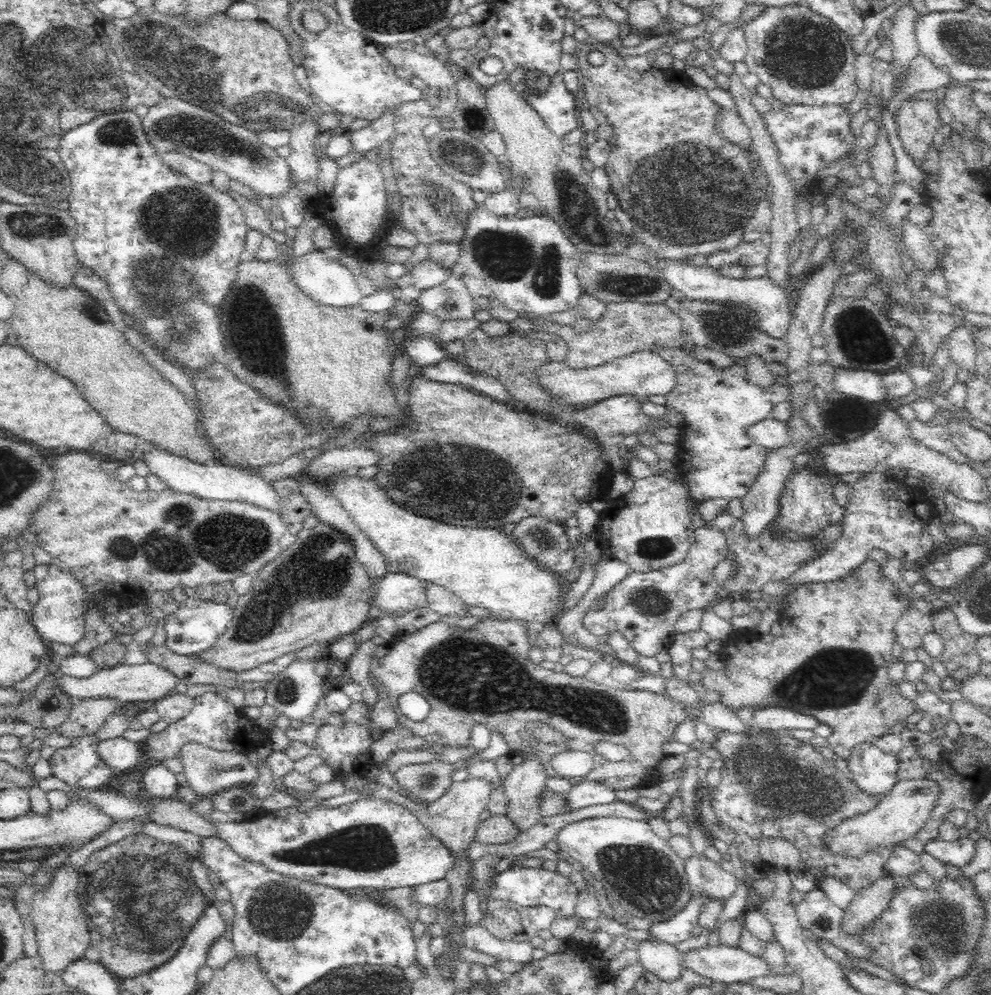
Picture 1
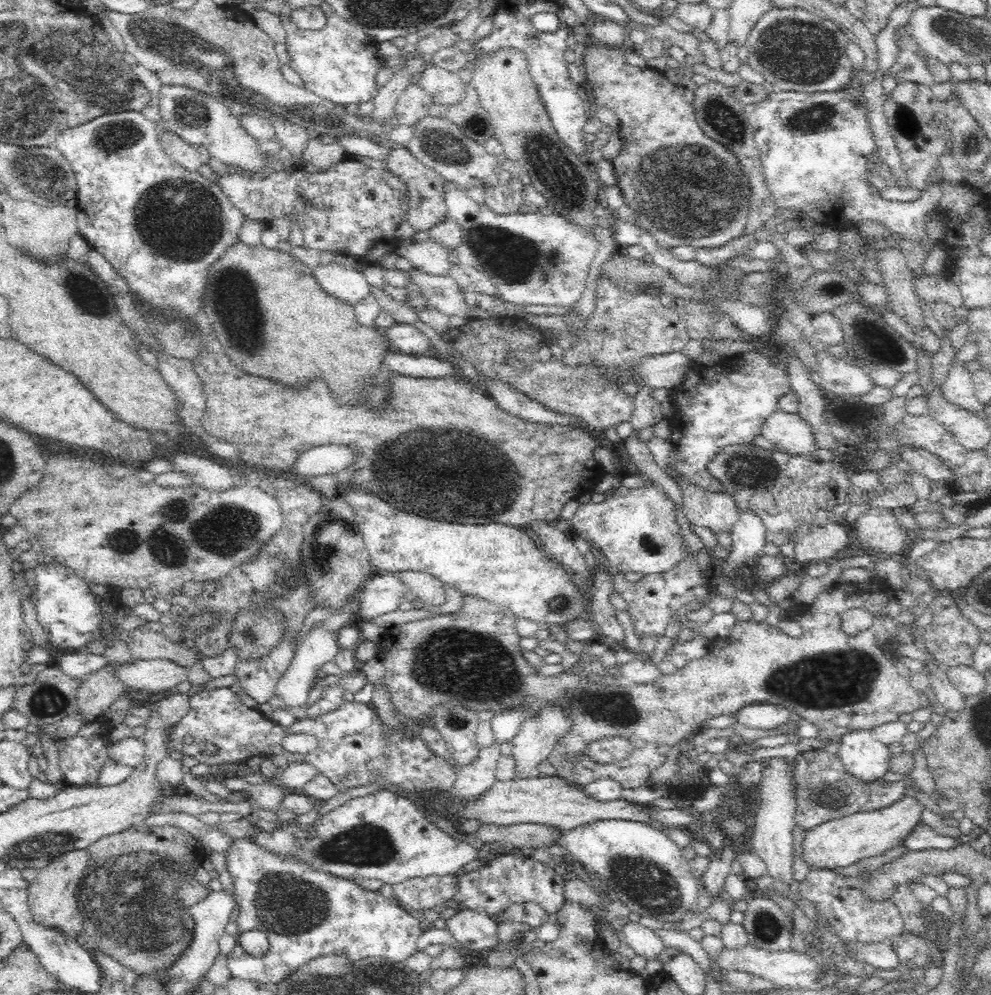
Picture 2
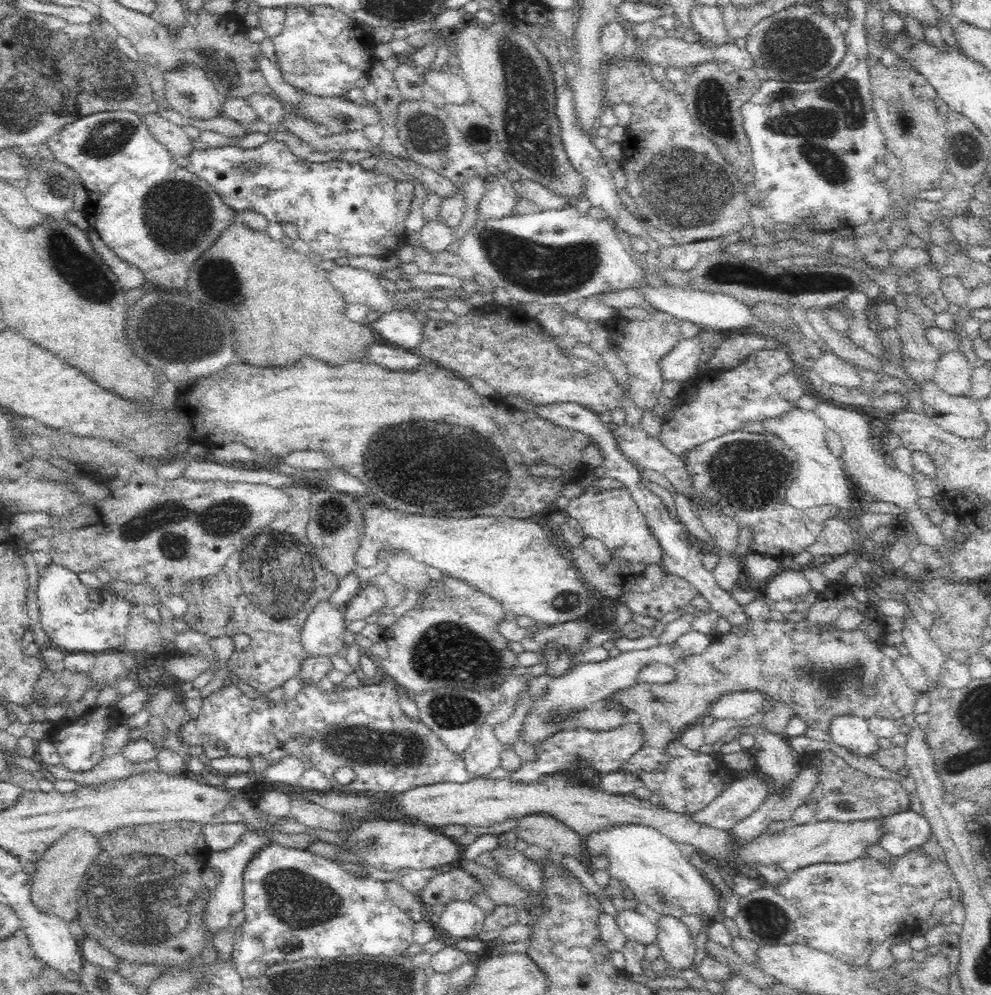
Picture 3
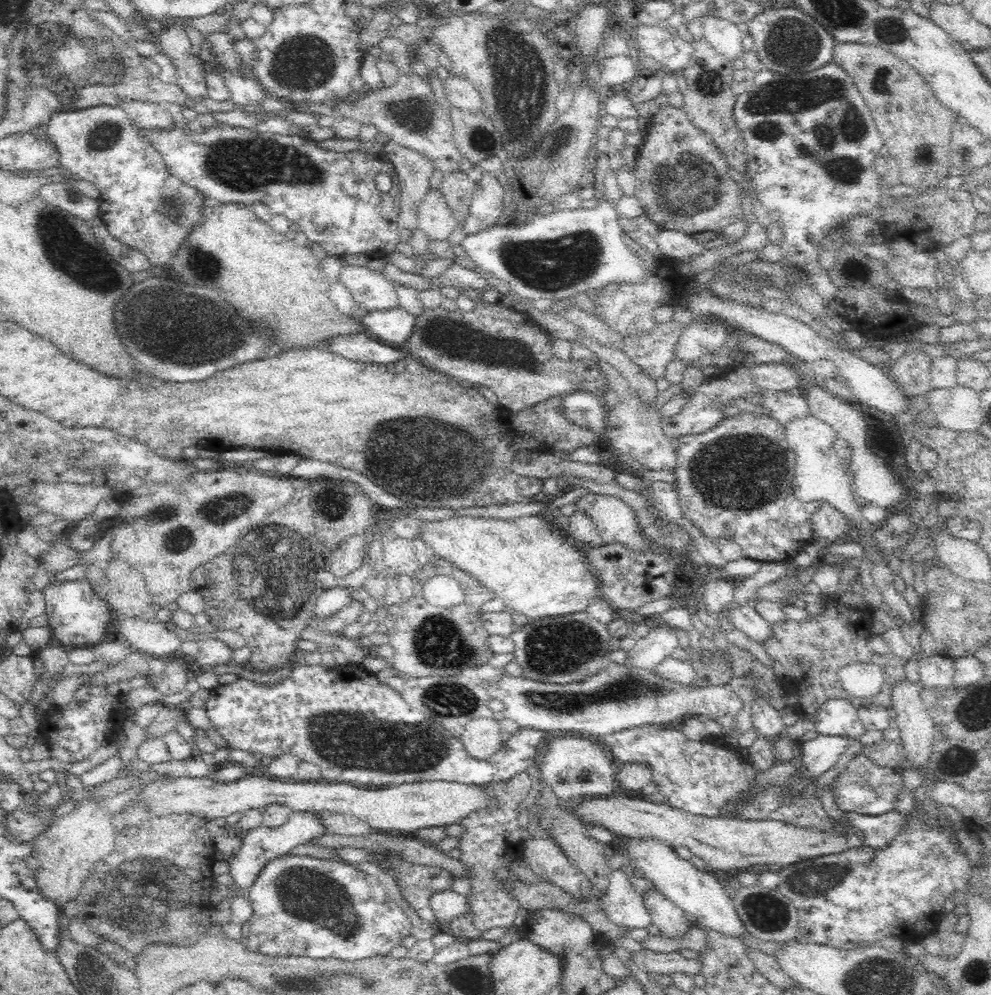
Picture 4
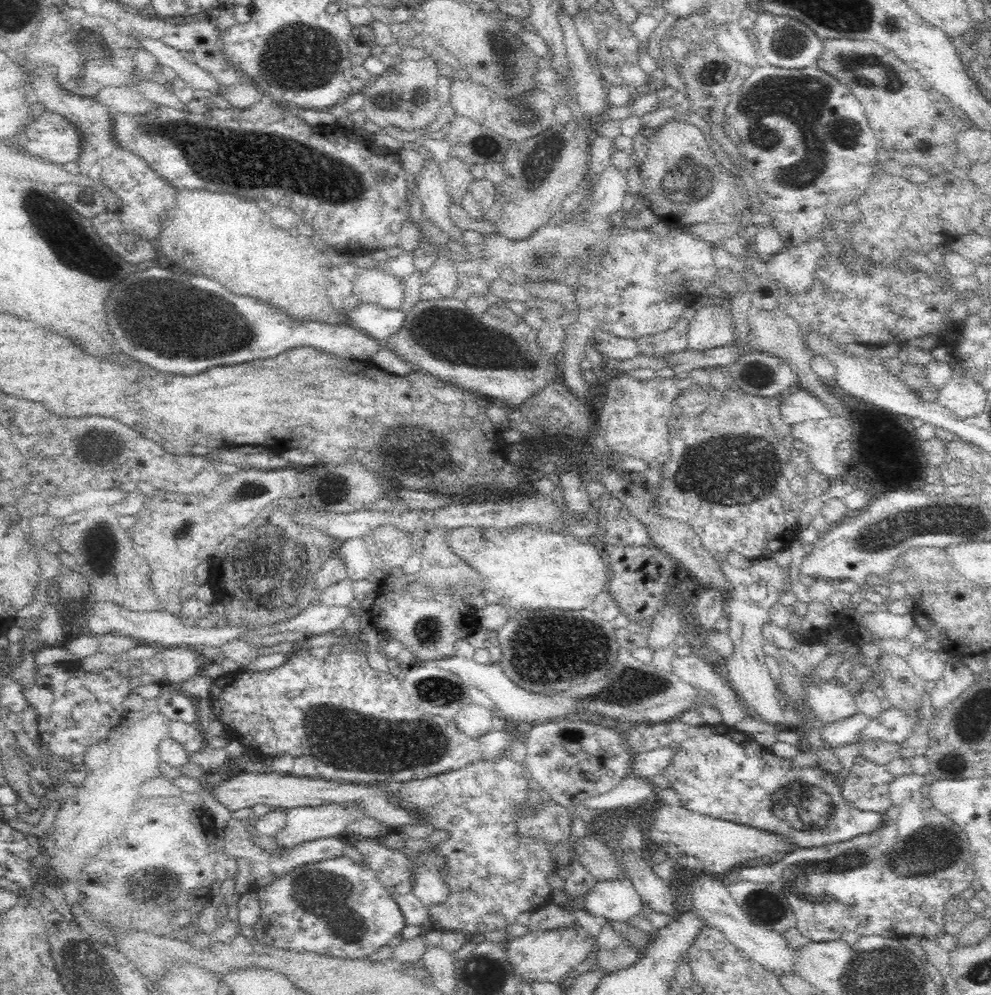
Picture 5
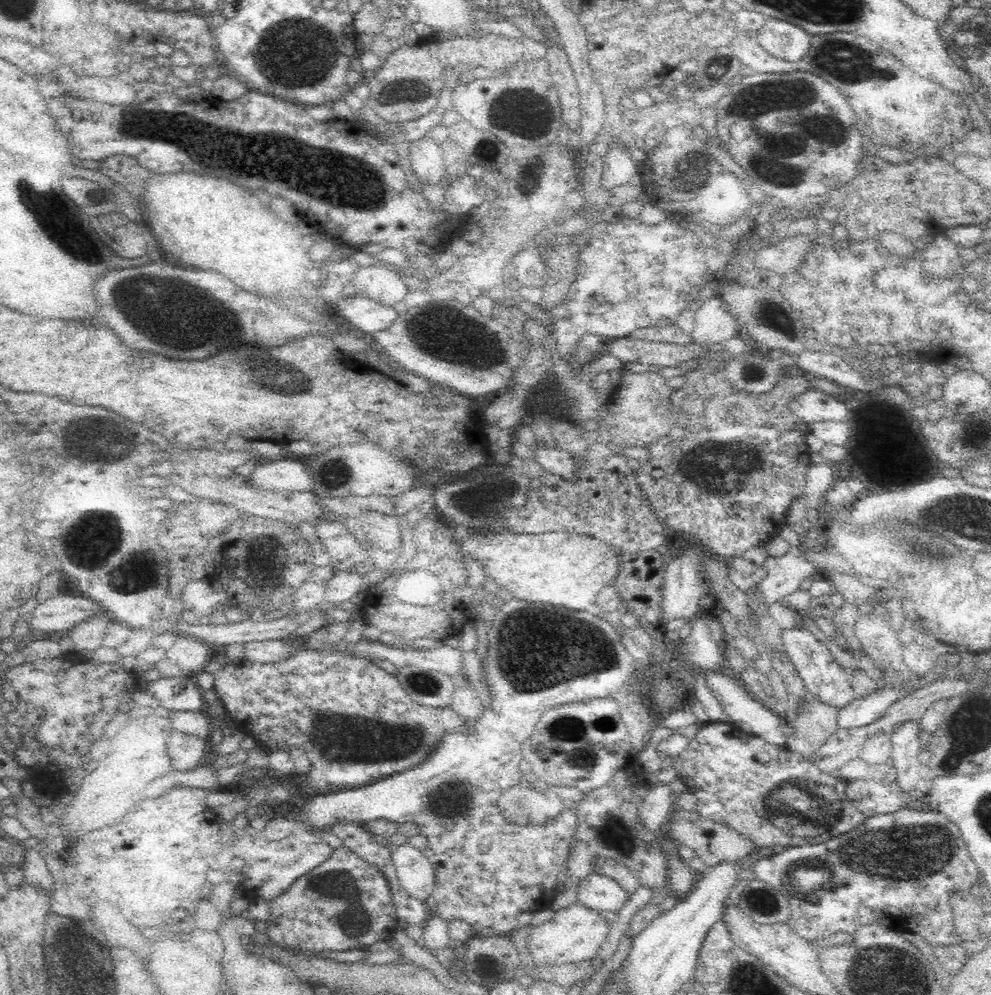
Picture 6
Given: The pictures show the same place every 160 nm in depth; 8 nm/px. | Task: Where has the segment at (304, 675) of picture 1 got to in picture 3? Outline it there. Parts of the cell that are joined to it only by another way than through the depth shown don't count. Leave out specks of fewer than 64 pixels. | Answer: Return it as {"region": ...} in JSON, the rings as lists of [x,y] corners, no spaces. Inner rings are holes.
{"region":[[[328,599],[314,607],[314,610],[307,615],[306,622],[302,629],[302,652],[305,657],[340,655],[347,648],[344,642],[345,620],[343,617],[344,608],[332,605]]]}

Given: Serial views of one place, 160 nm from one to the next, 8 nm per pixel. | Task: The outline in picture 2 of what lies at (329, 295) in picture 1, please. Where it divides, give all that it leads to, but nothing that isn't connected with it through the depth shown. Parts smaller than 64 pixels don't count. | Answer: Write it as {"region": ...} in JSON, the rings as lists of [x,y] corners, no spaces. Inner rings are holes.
{"region":[[[329,265],[314,267],[313,276],[326,293],[352,307],[371,298],[371,285],[362,270],[353,265]]]}

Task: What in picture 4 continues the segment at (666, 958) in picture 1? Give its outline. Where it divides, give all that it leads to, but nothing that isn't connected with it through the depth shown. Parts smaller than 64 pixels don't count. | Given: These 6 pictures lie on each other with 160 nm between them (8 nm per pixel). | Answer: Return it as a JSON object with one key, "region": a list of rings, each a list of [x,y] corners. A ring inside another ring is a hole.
{"region":[[[620,868],[610,874],[610,883],[599,900],[604,913],[615,923],[630,930],[648,928],[652,924],[650,913],[643,903],[642,896],[628,879],[629,872]]]}

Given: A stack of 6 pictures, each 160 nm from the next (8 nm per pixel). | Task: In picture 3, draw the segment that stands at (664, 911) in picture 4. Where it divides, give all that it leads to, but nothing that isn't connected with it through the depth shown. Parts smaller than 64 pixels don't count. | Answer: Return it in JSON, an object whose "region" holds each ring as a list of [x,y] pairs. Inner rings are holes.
{"region":[[[662,915],[658,918],[655,942],[660,947],[660,955],[666,960],[667,968],[678,970],[680,975],[692,968],[691,964],[698,958],[694,939],[690,930],[680,918]]]}

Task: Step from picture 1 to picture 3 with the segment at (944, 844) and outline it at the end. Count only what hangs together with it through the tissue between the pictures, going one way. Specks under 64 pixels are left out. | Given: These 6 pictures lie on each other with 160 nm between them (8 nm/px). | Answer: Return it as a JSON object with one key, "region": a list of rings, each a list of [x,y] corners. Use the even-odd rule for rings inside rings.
{"region":[[[911,809],[882,819],[881,829],[885,833],[879,845],[892,857],[903,857],[909,850],[922,846],[932,834],[931,824]]]}

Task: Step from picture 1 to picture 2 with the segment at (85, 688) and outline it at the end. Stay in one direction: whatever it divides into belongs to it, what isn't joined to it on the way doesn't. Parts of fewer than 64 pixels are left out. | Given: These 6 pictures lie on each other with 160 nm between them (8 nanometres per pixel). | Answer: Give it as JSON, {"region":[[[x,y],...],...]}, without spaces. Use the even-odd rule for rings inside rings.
{"region":[[[134,660],[117,665],[116,675],[125,690],[146,690],[150,694],[170,690],[188,680],[188,669],[170,660]]]}

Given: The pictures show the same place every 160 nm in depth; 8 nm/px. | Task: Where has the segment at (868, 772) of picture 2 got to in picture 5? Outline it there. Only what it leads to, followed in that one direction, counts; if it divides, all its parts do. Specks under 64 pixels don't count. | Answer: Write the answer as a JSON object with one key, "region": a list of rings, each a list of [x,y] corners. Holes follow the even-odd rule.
{"region":[[[836,678],[822,685],[810,683],[805,687],[805,694],[812,711],[825,725],[852,718],[858,712],[855,696]]]}

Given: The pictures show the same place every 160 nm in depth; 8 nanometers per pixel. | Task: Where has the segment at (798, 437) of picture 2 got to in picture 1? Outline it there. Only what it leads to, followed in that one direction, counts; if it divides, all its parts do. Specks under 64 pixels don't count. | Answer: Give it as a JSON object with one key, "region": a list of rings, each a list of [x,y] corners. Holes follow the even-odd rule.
{"region":[[[772,417],[761,420],[746,428],[746,435],[758,446],[766,448],[780,448],[790,443],[788,425]]]}

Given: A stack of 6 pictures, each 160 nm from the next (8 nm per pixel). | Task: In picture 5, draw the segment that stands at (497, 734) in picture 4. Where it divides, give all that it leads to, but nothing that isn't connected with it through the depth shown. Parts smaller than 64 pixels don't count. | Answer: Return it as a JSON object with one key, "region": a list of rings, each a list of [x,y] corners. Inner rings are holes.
{"region":[[[472,702],[465,704],[462,710],[456,714],[456,722],[458,722],[458,729],[474,740],[474,738],[482,738],[484,734],[493,731],[494,715],[495,712],[490,712],[485,707],[480,708]]]}

